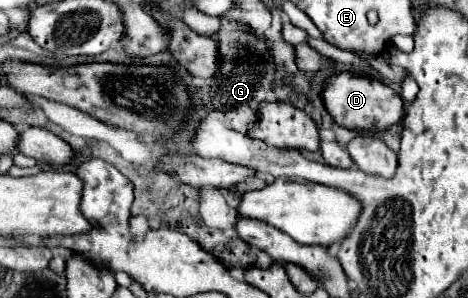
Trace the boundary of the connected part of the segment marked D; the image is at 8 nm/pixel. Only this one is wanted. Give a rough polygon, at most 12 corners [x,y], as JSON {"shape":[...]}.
{"shape":[[349,71],[321,99],[337,125],[387,129],[403,117],[389,85]]}

